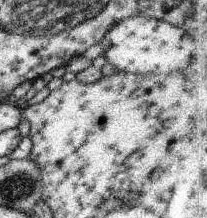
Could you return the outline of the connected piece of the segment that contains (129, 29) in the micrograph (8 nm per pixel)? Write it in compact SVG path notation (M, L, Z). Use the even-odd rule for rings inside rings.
M133 16L111 25L100 43L106 63L118 72L137 75L167 74L182 72L189 63L191 39L179 29L165 21L157 21L148 16Z

